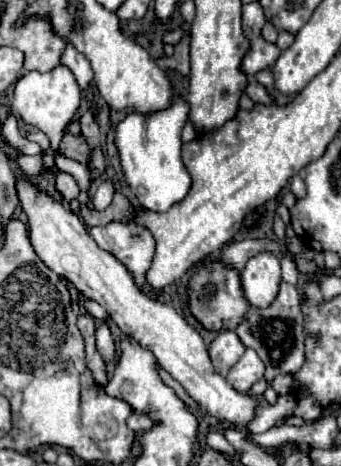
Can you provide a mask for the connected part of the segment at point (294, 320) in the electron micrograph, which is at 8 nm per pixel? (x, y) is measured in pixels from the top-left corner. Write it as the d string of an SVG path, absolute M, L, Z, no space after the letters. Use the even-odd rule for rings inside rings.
M282 282L274 304L270 308L262 310L262 312L250 308L248 314L246 314L246 320L236 328L236 334L240 336L242 344L248 346L248 348L254 348L258 352L258 356L262 358L262 362L266 364L264 378L268 382L268 388L264 392L264 398L270 404L276 402L276 398L278 398L278 394L272 388L272 380L278 374L294 374L294 372L298 372L302 368L304 360L306 360L304 342L306 342L308 334L306 334L306 320L304 320L302 308L300 308L300 298L302 298L302 292L300 292L298 286Z

